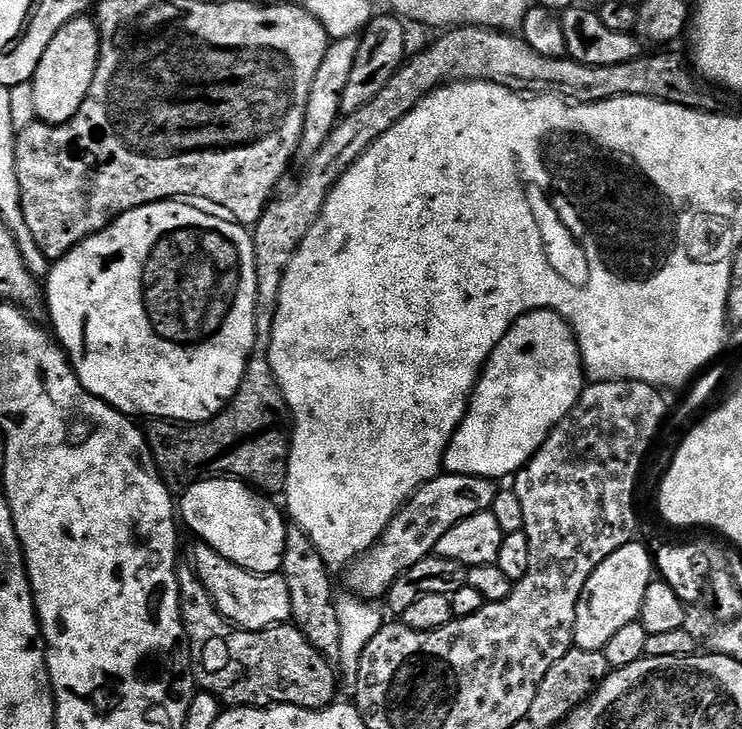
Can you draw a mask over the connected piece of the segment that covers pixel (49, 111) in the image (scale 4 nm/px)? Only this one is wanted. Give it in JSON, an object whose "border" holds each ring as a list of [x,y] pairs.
{"border":[[[91,15],[76,16],[54,38],[50,38],[50,46],[46,46],[46,54],[42,54],[42,62],[38,62],[38,70],[31,78],[34,96],[36,120],[42,124],[65,124],[78,114],[86,94],[90,90],[90,82],[94,82],[96,67],[100,61],[100,29]]]}

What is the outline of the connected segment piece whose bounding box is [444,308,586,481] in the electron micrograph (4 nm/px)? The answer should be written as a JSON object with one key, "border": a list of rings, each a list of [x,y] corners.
{"border":[[[548,308],[518,317],[502,342],[498,342],[484,365],[484,371],[480,373],[476,391],[468,402],[468,413],[456,427],[452,441],[444,451],[444,468],[467,476],[486,476],[494,481],[499,481],[500,476],[511,477],[527,464],[542,442],[546,442],[554,426],[570,414],[585,387],[586,369],[571,324]]]}

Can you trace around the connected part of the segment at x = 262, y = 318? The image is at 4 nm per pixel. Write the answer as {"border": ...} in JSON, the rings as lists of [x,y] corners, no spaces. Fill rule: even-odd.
{"border":[[[453,27],[448,30],[445,36],[438,37],[436,44],[422,49],[417,56],[409,55],[394,74],[394,78],[390,78],[390,82],[386,82],[384,89],[374,97],[374,102],[366,102],[366,106],[362,106],[362,110],[347,113],[336,121],[336,129],[332,131],[330,138],[326,138],[326,142],[322,142],[321,148],[315,154],[307,157],[305,164],[308,165],[305,166],[304,173],[284,193],[281,191],[279,195],[269,200],[262,218],[251,229],[252,245],[254,246],[254,274],[256,275],[256,313],[254,314],[252,352],[260,352],[260,356],[268,356],[282,278],[286,274],[292,256],[298,250],[302,238],[306,236],[310,226],[316,223],[326,198],[332,193],[332,187],[342,178],[342,174],[346,174],[346,170],[350,170],[350,166],[354,166],[354,162],[358,162],[358,158],[362,158],[364,151],[378,137],[391,130],[399,120],[406,118],[406,114],[410,110],[414,110],[414,106],[421,104],[424,97],[435,92],[437,88],[443,88],[445,84],[455,84],[462,80],[488,80],[491,84],[506,86],[512,92],[554,96],[573,104],[597,104],[619,96],[637,96],[638,98],[654,98],[658,102],[667,104],[681,104],[687,108],[699,108],[702,112],[717,111],[715,96],[717,93],[703,79],[694,75],[693,69],[686,63],[685,57],[683,60],[682,57],[675,56],[672,50],[653,52],[656,52],[653,56],[641,54],[630,58],[630,62],[614,62],[614,66],[586,66],[567,55],[546,58],[546,54],[538,54],[538,50],[532,49],[520,34],[490,28]]]}

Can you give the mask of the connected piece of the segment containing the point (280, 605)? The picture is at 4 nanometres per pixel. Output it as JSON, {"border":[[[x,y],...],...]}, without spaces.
{"border":[[[196,542],[193,545],[191,567],[196,569],[200,584],[206,586],[210,598],[216,603],[216,609],[227,623],[245,632],[262,632],[291,621],[290,586],[286,586],[283,576],[255,576],[222,558],[222,554],[214,551],[209,544]]]}

